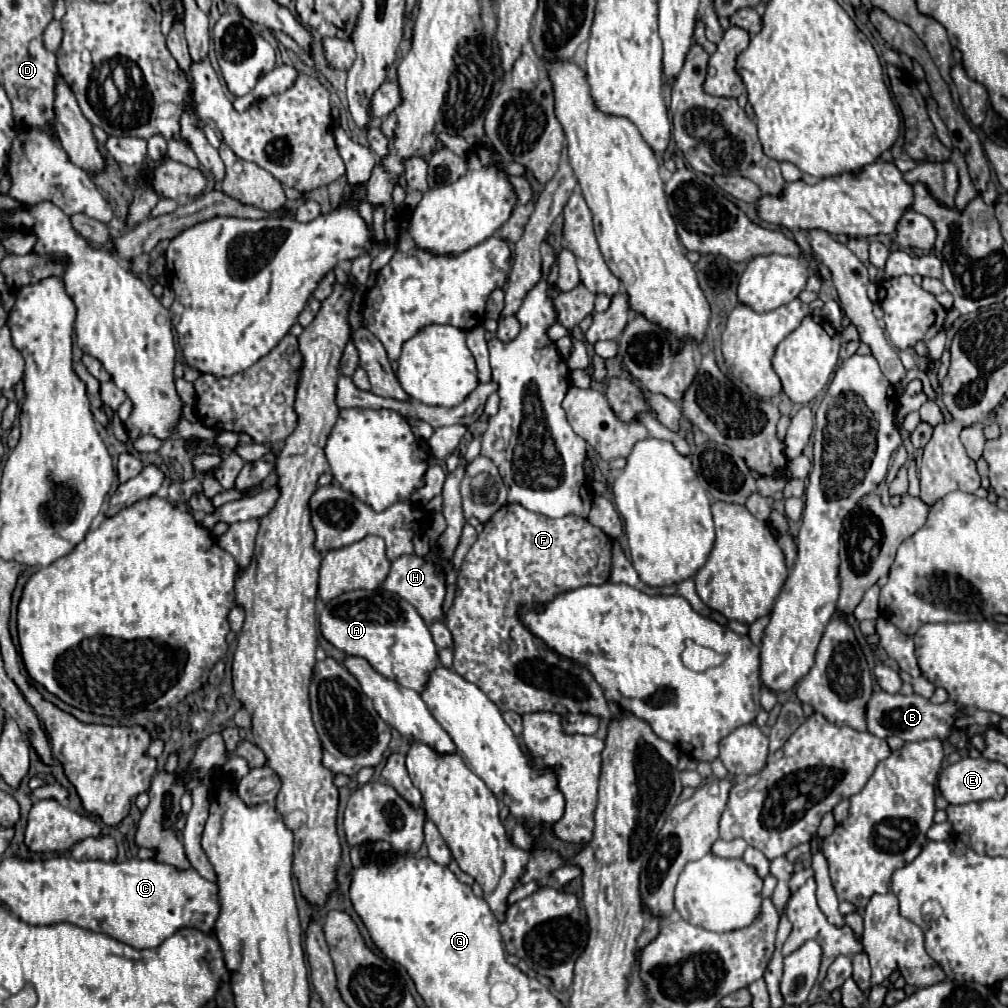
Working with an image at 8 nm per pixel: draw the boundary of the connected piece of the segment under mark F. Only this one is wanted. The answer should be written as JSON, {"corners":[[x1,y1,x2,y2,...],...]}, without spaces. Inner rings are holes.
{"corners":[[508,503,498,509,466,553,458,573,456,599,446,613,446,627,454,635,454,671,480,687,500,711,516,711,520,715,532,711,550,711,560,715,592,713,600,719,610,719,612,711,592,673,578,661,552,651,542,639,532,635,520,619,520,615,530,609,542,611,546,603,560,593,584,585,606,583,610,579,610,561,612,539,588,519,576,515,550,519,540,513,532,513,518,503]]}

